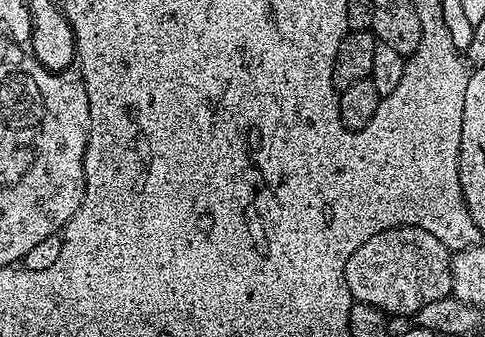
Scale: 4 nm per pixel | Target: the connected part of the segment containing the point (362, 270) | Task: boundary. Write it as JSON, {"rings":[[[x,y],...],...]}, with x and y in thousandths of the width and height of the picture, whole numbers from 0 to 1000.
{"rings":[[[802,677],[794,688],[777,688],[777,700],[761,700],[761,712],[753,712],[753,724],[744,724],[744,736],[736,736],[728,760],[720,760],[720,783],[711,783],[711,831],[730,893],[769,902],[769,914],[786,914],[802,938],[854,938],[868,914],[876,914],[876,902],[932,881],[930,757],[932,745],[918,724],[909,724],[909,712],[893,700],[893,688],[876,688],[876,677]]]}

